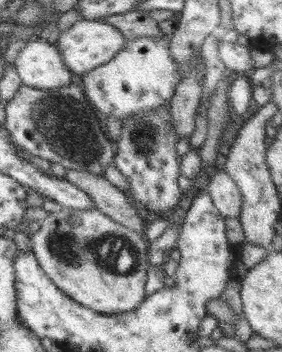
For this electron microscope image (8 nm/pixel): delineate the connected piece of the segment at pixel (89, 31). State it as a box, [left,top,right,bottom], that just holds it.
[54,19,126,79]

